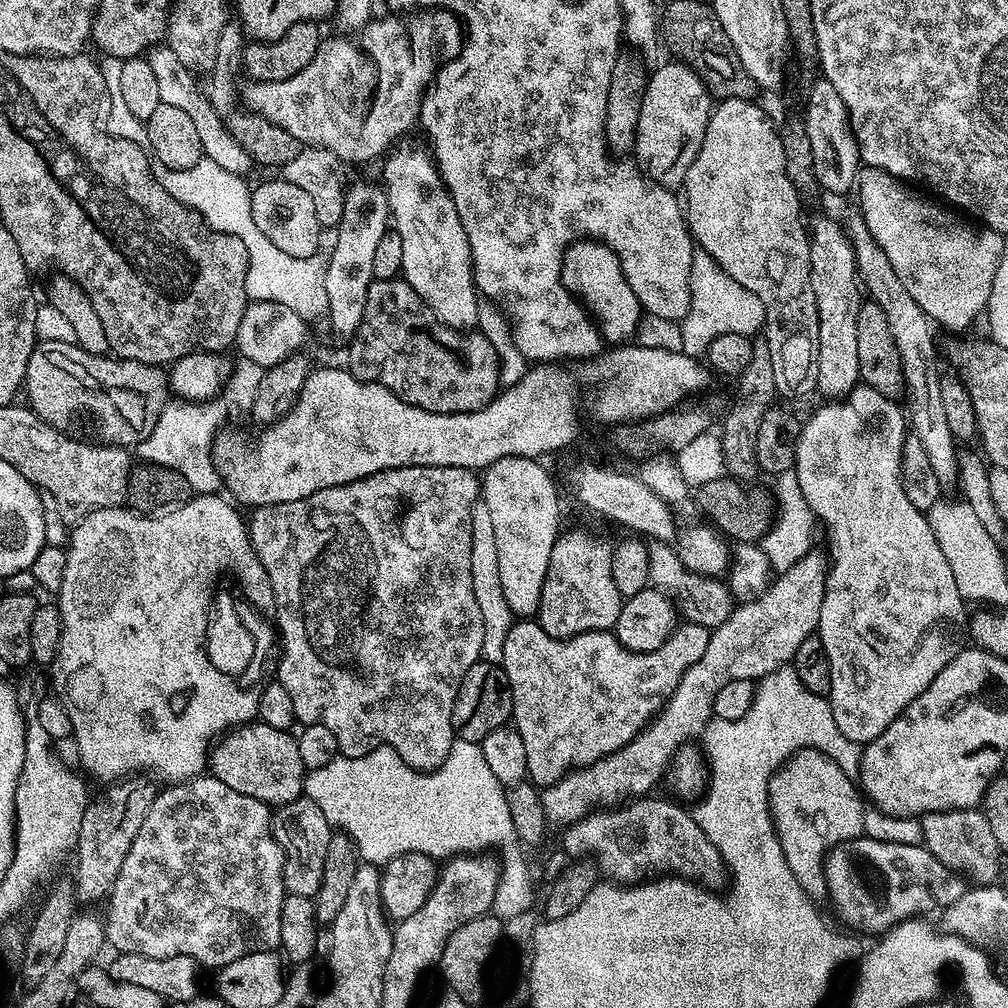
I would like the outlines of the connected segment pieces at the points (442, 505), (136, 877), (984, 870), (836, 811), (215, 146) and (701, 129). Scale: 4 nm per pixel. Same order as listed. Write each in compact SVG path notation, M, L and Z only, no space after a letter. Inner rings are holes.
M387 468L385 472L376 472L361 480L349 484L336 484L333 488L323 488L301 500L286 502L285 504L266 504L255 509L250 527L250 543L256 555L260 557L268 581L272 584L272 596L276 600L276 616L278 621L278 640L284 643L284 657L280 660L280 676L278 682L290 690L290 698L294 698L294 710L297 721L301 725L321 724L334 734L340 747L341 756L365 756L375 748L389 747L402 757L407 764L421 772L431 772L438 768L440 763L450 754L454 743L454 729L452 715L454 714L455 700L458 698L459 688L462 686L464 675L475 663L482 660L482 642L484 641L484 623L482 610L478 610L478 598L474 598L474 574L472 573L472 508L478 502L476 491L481 491L482 484L477 473L470 468Z
M201 774L193 779L173 783L157 791L153 805L122 862L117 881L114 882L106 915L106 940L113 944L115 951L121 953L125 948L132 948L130 954L142 954L162 958L164 956L189 956L205 969L219 970L225 964L234 962L234 958L242 958L251 952L270 952L280 948L282 934L282 906L286 889L284 887L284 851L272 833L273 809L262 803L258 798L250 798L246 794L238 794L226 786L226 782L218 782L218 778L211 774Z
M951 808L945 812L925 812L919 817L919 822L924 835L922 843L930 854L934 854L934 858L938 858L938 862L960 873L973 885L992 886L997 883L1002 851L994 840L983 811L976 808Z
M803 748L788 759L783 768L772 774L768 784L768 806L772 809L772 823L776 826L776 836L784 851L786 862L802 890L811 898L823 897L827 891L824 879L826 857L837 846L847 845L864 836L865 797L861 789L828 756L823 756L817 748Z
M167 46L149 48L146 52L146 59L151 69L154 70L155 79L158 82L160 103L178 106L178 110L183 110L193 120L201 153L207 159L218 162L222 170L230 170L230 174L244 176L248 174L248 171L253 171L254 165L250 154L246 154L246 150L242 150L242 146L234 142L234 138L227 130L225 119L211 104L209 93L203 89L201 91L196 85L193 69L182 66L178 54L174 54L174 50Z
M664 62L649 75L648 85L642 98L642 114L638 118L634 149L635 159L642 165L644 175L652 183L661 184L669 190L683 185L690 162L694 162L694 158L702 146L702 138L706 134L708 119L712 117L714 107L714 97L708 91L708 87L705 86L704 79L693 68L688 67L683 62L671 63Z

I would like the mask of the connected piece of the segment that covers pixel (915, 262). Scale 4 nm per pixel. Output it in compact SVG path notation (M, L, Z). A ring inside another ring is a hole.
M865 167L858 176L858 192L859 188L859 215L863 216L866 226L870 226L870 234L874 234L874 242L878 242L882 250L886 250L886 258L890 258L890 266L894 266L894 274L902 278L902 286L910 290L910 298L914 298L914 302L922 306L929 320L939 327L940 324L944 328L970 327L987 309L995 271L998 270L1002 258L1005 237L990 228L983 226L971 228L970 225L963 224L955 216L957 215L955 211L941 206L935 199L923 200L918 193L908 189L911 187L905 181L883 172L881 168Z

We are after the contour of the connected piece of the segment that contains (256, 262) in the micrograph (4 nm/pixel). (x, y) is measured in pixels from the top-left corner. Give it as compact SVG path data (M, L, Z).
M250 206L240 208L238 235L248 247L248 273L244 283L244 291L253 301L265 300L286 306L294 310L306 322L312 322L315 316L323 317L328 311L326 286L324 285L324 268L319 259L294 258L285 254L254 226L254 218L250 214Z

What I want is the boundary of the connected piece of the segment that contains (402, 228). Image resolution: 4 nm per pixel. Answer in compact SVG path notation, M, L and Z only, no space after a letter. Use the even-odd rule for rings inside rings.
M400 148L392 157L387 157L389 160L384 166L382 191L388 197L390 224L398 238L402 238L402 279L420 295L435 319L437 316L442 323L452 328L472 330L479 322L482 300L478 295L476 273L472 267L470 242L466 238L462 218L458 218L458 210L440 179L440 173L436 171L433 157L427 151L424 152Z

